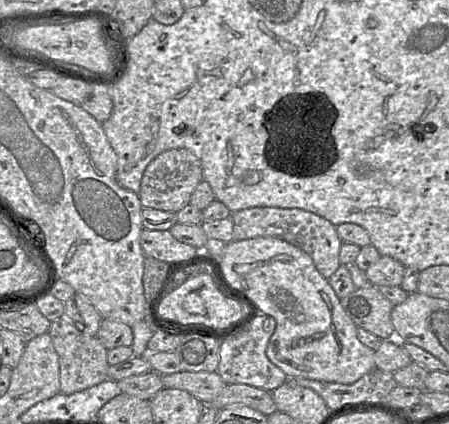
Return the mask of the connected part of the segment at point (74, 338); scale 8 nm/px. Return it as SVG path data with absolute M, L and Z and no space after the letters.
M65 317L51 322L48 333L58 354L60 393L70 395L108 379L108 350L97 337L82 333Z

